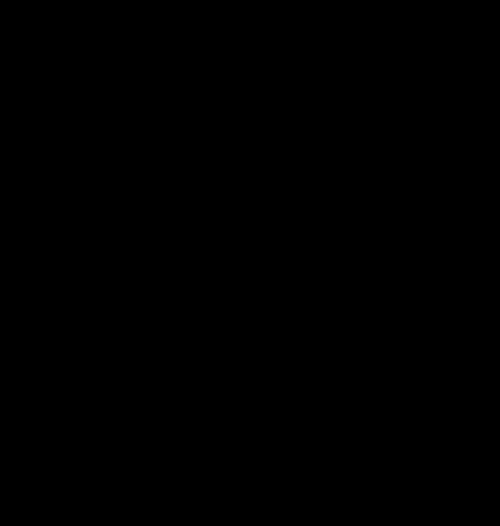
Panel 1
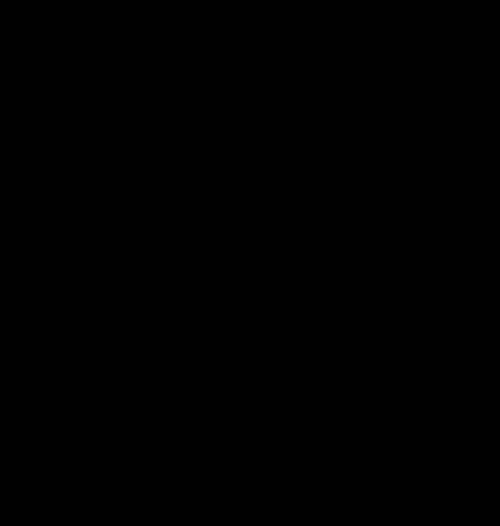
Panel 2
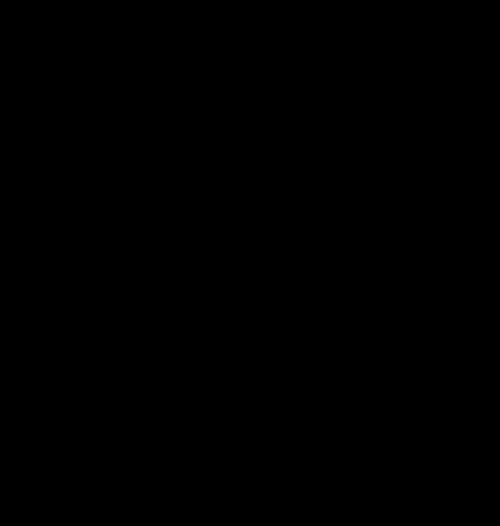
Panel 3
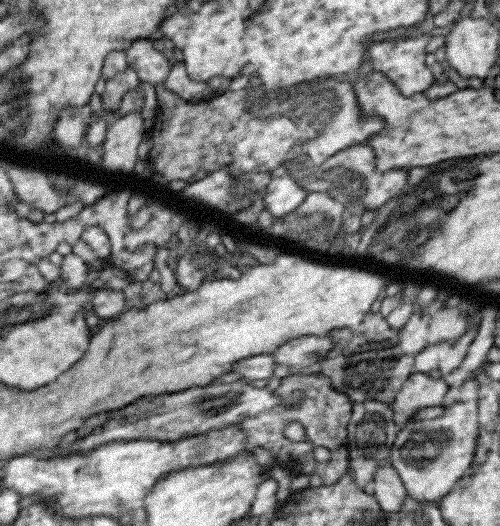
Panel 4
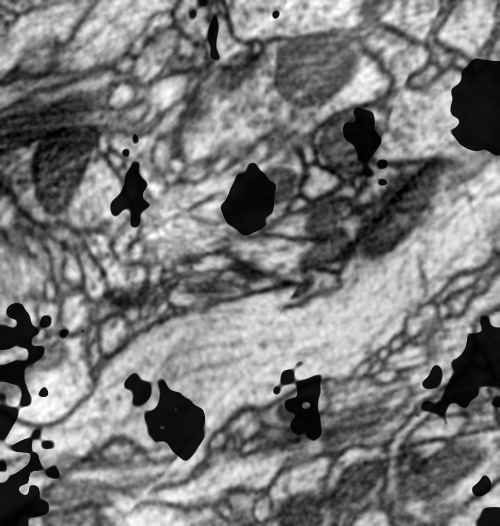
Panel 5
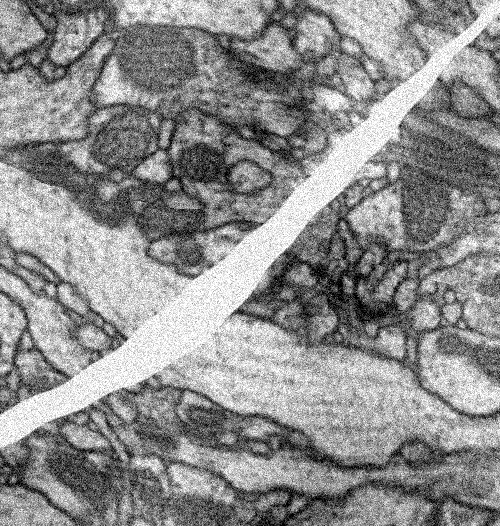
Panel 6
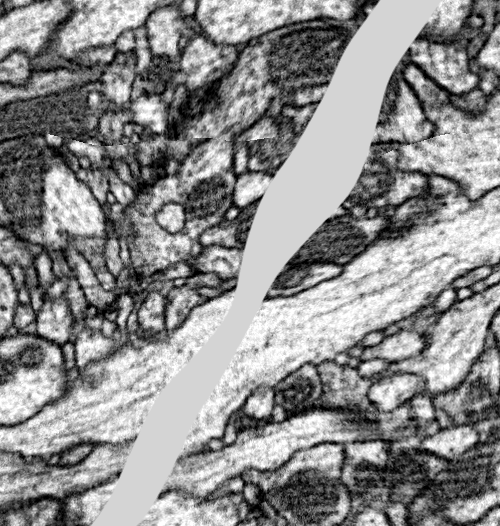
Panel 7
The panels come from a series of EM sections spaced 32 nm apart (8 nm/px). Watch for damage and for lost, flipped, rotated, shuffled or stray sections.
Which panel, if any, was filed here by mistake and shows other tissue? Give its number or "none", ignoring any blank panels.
none

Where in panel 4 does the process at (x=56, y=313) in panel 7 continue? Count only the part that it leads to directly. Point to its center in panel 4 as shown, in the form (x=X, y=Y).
(x=74, y=273)

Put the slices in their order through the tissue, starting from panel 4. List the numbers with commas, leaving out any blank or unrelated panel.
4, 5, 6, 7

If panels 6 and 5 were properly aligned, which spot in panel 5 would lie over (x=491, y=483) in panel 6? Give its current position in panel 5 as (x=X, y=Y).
(x=46, y=489)

